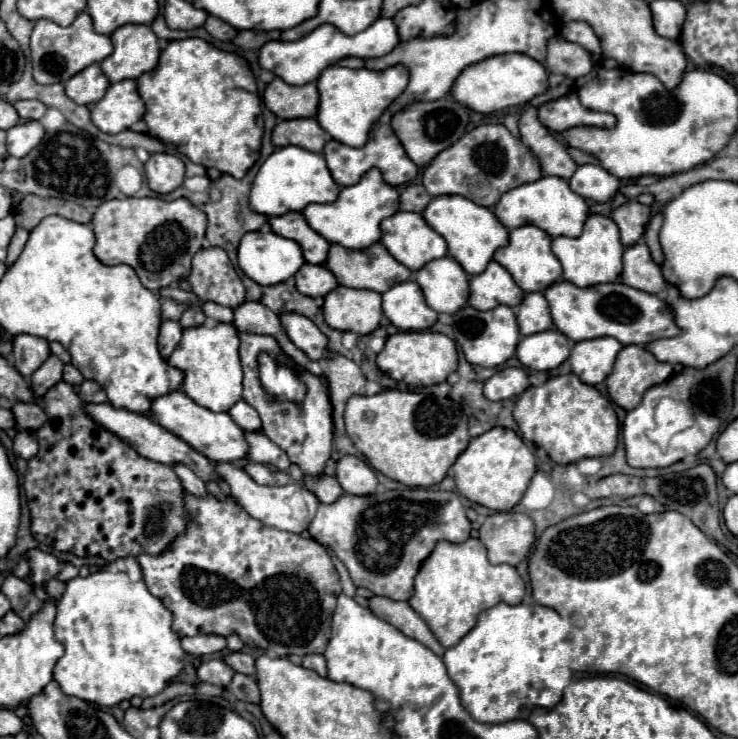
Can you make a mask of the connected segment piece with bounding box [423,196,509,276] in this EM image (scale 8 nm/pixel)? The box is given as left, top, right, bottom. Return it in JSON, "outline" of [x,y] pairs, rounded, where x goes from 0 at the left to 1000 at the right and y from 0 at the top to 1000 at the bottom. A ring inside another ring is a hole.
{"outline":[[[630,265],[587,268],[584,276],[576,281],[573,295],[589,314],[595,314],[606,325],[608,344],[627,360],[636,373],[654,368],[654,363],[660,363],[660,357],[668,352],[671,338],[690,330],[690,311],[673,298],[673,292],[663,281],[646,279]]]}

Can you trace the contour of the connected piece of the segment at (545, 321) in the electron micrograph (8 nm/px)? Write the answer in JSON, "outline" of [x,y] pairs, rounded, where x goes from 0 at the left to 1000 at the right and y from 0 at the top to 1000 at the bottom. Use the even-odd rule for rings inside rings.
{"outline":[[[720,395],[709,403],[706,414],[701,417],[701,433],[709,455],[749,444],[744,409],[738,406],[736,395]]]}

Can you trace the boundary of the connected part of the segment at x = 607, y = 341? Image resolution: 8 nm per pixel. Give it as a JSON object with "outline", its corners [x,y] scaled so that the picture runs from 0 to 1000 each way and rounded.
{"outline":[[[804,457],[782,463],[771,482],[776,506],[801,522],[817,517],[825,509],[833,482],[841,471],[844,468],[833,457]]]}

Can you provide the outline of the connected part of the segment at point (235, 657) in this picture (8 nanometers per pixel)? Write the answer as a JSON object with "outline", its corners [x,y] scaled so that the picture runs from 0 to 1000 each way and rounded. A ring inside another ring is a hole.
{"outline":[[[308,882],[302,888],[302,896],[310,899],[318,909],[337,912],[337,915],[346,912],[346,893],[337,885],[332,885],[332,882]]]}

